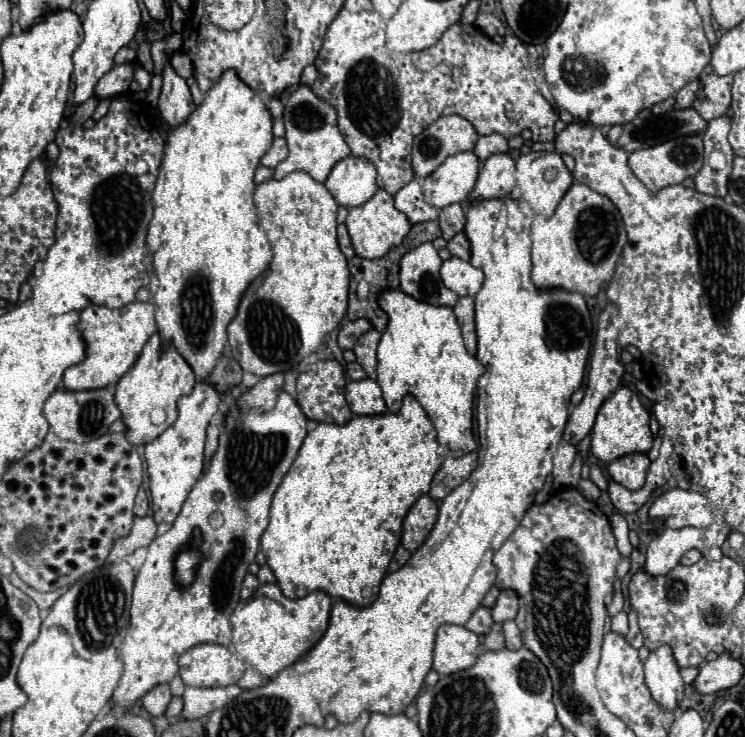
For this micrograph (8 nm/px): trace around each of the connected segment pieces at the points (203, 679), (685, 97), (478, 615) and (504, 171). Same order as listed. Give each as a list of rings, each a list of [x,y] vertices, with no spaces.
[[[198,644],[186,650],[178,664],[186,686],[230,686],[246,670],[246,662],[220,644]]]
[[[694,80],[692,84],[686,84],[678,94],[676,94],[676,110],[686,110],[692,106],[692,100],[696,98],[698,92],[698,80]]]
[[[480,606],[472,614],[472,618],[464,624],[464,628],[472,630],[474,634],[486,634],[490,630],[490,626],[492,626],[492,616],[490,616],[490,608],[486,608],[486,606]]]
[[[508,152],[492,154],[480,168],[480,176],[470,194],[470,200],[482,200],[492,196],[508,196],[516,186],[516,162]]]

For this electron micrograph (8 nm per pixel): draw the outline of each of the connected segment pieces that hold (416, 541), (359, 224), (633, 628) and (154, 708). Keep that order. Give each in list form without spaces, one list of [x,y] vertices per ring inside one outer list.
[[[426,494],[420,496],[418,502],[410,508],[408,516],[404,518],[404,530],[402,530],[402,546],[410,552],[418,550],[426,536],[432,532],[438,518],[438,506],[436,502]]]
[[[380,188],[368,202],[350,208],[346,218],[346,228],[352,238],[352,246],[360,258],[382,258],[388,250],[398,246],[406,238],[406,234],[410,232],[410,222],[406,214],[396,210],[394,198]]]
[[[634,610],[628,612],[628,618],[630,618],[630,630],[626,634],[626,640],[634,646],[634,648],[640,648],[642,646],[642,632],[638,628],[638,614]]]
[[[158,684],[142,696],[142,704],[150,712],[150,716],[162,716],[170,698],[172,698],[172,694],[170,694],[168,684]]]

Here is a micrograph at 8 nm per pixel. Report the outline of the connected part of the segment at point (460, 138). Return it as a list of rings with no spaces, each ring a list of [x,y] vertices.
[[[440,116],[420,136],[414,138],[412,168],[418,178],[432,174],[448,156],[464,150],[472,150],[478,140],[474,126],[458,116]]]

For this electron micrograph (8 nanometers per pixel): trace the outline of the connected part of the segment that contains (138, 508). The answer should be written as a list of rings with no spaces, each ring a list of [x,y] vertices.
[[[144,490],[138,492],[136,496],[136,506],[134,506],[134,516],[148,516],[150,512],[150,504],[148,504],[148,496]]]

